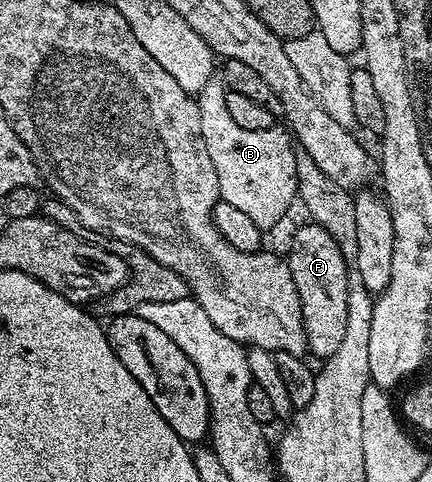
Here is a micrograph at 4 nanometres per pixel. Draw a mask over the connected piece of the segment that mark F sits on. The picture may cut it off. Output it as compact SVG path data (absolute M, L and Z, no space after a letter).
M309 221L308 226L300 226L296 230L296 235L292 238L292 247L286 253L286 261L290 272L294 276L294 284L298 288L300 297L300 307L302 308L302 320L306 328L306 340L308 341L309 351L317 354L320 360L327 360L338 352L338 347L342 344L342 339L346 333L346 306L348 296L348 276L350 264L342 256L334 236L326 232L318 223Z

